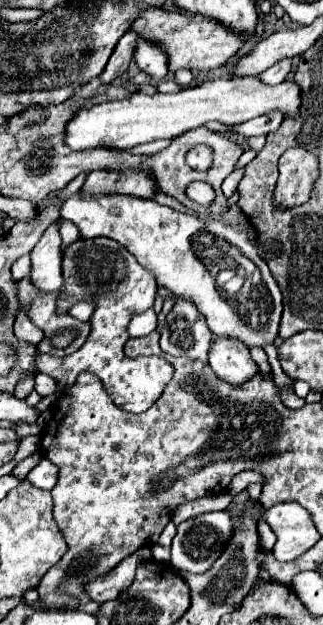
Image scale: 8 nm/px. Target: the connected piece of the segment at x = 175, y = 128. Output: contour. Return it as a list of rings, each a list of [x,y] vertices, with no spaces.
[[[233,78],[233,80],[207,80],[199,86],[189,86],[189,88],[181,88],[175,94],[153,94],[147,96],[143,92],[133,92],[131,98],[125,100],[115,100],[115,102],[103,102],[97,104],[93,108],[87,110],[79,110],[67,124],[65,128],[65,144],[71,150],[91,150],[91,148],[117,148],[117,150],[129,150],[133,146],[139,144],[147,144],[153,140],[161,140],[161,138],[177,138],[181,134],[185,134],[187,130],[199,128],[205,122],[221,122],[221,124],[241,124],[247,122],[255,116],[267,114],[269,110],[281,110],[285,116],[289,114],[297,114],[297,102],[299,102],[299,94],[297,94],[297,86],[293,86],[293,82],[281,82],[277,86],[267,86],[263,84],[259,78]]]

